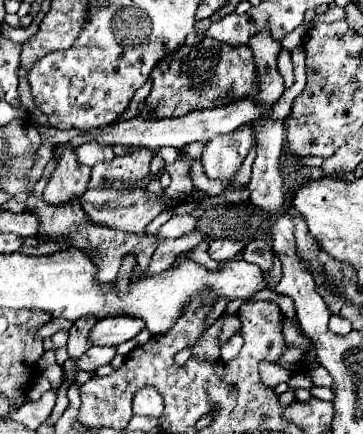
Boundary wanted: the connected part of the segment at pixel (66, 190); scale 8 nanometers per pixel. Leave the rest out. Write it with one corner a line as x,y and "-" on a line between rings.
59,144
57,154
57,166
43,192
43,198
51,204
67,202
67,198
81,198
87,190
87,178
91,176
91,168
77,162
71,144

